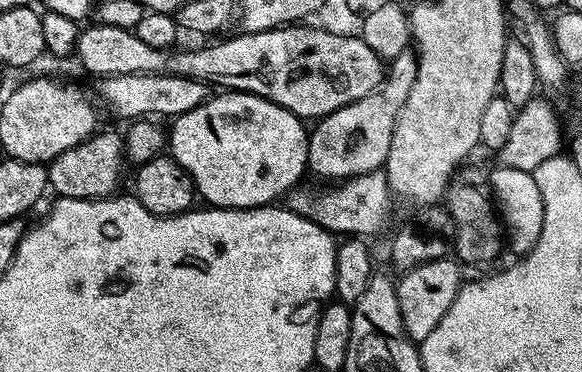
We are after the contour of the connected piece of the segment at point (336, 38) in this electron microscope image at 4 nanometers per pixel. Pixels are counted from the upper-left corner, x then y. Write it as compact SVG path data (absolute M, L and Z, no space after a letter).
M98 23L97 25L93 25L93 26L94 27L88 28L87 31L85 28L85 30L83 30L81 32L81 34L79 34L78 45L76 48L76 59L79 59L79 61L82 62L82 67L84 70L91 71L92 74L98 75L97 77L105 77L108 75L135 75L136 73L144 73L145 75L186 75L187 78L189 78L189 79L201 79L201 80L213 85L215 88L218 88L218 89L225 89L227 91L247 91L249 95L259 95L260 97L264 97L268 101L272 101L276 105L280 105L284 109L288 109L289 111L291 111L293 113L293 115L298 116L298 118L303 120L303 121L317 120L319 117L327 115L328 113L332 113L336 109L340 109L341 107L343 107L344 105L348 105L352 101L360 101L360 97L368 97L368 93L372 93L373 91L375 91L380 86L380 84L382 84L382 81L384 78L384 60L382 60L382 58L380 58L379 55L374 53L372 51L372 49L368 49L368 45L357 34L354 34L354 35L333 35L332 32L325 31L325 29L322 27L306 27L306 26L310 26L310 25L283 25L281 27L273 27L273 29L271 29L271 31L248 31L245 33L237 33L238 35L232 36L231 39L219 38L217 41L214 41L214 42L219 41L219 43L214 43L211 45L211 47L202 47L199 49L199 51L176 51L177 49L162 50L160 48L153 48L150 45L146 45L143 43L143 41L140 41L139 37L135 34L135 32L133 30L126 30L124 28L113 28L112 25L106 25L106 24L102 24L102 23Z

